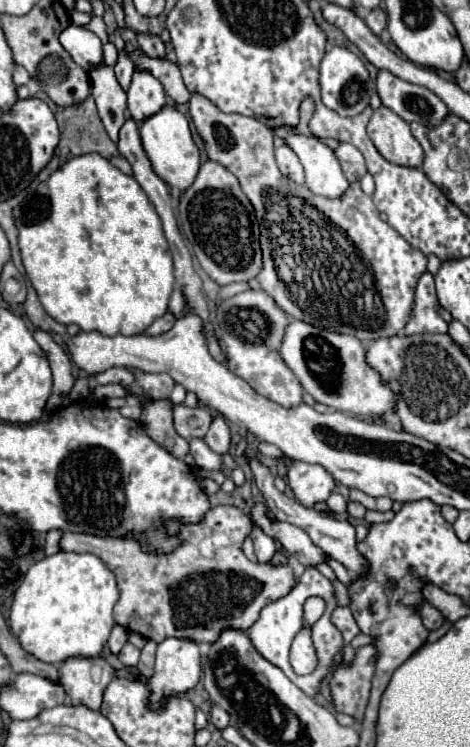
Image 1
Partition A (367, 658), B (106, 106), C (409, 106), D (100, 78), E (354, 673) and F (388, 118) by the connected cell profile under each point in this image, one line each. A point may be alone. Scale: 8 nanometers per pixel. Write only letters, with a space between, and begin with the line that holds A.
A E
B D
C
F

